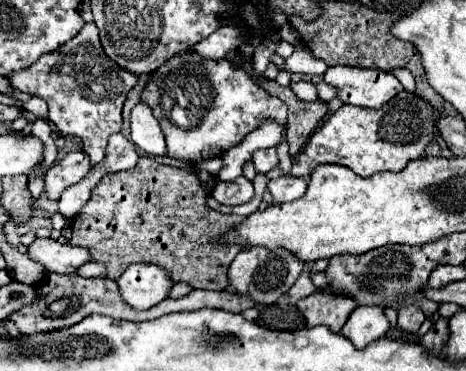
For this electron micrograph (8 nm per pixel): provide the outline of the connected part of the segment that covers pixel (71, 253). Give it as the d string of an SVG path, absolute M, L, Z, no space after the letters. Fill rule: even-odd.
M36 238L26 252L34 262L42 264L48 272L56 274L72 274L78 266L86 264L90 260L90 254L86 248L60 244L52 238Z

